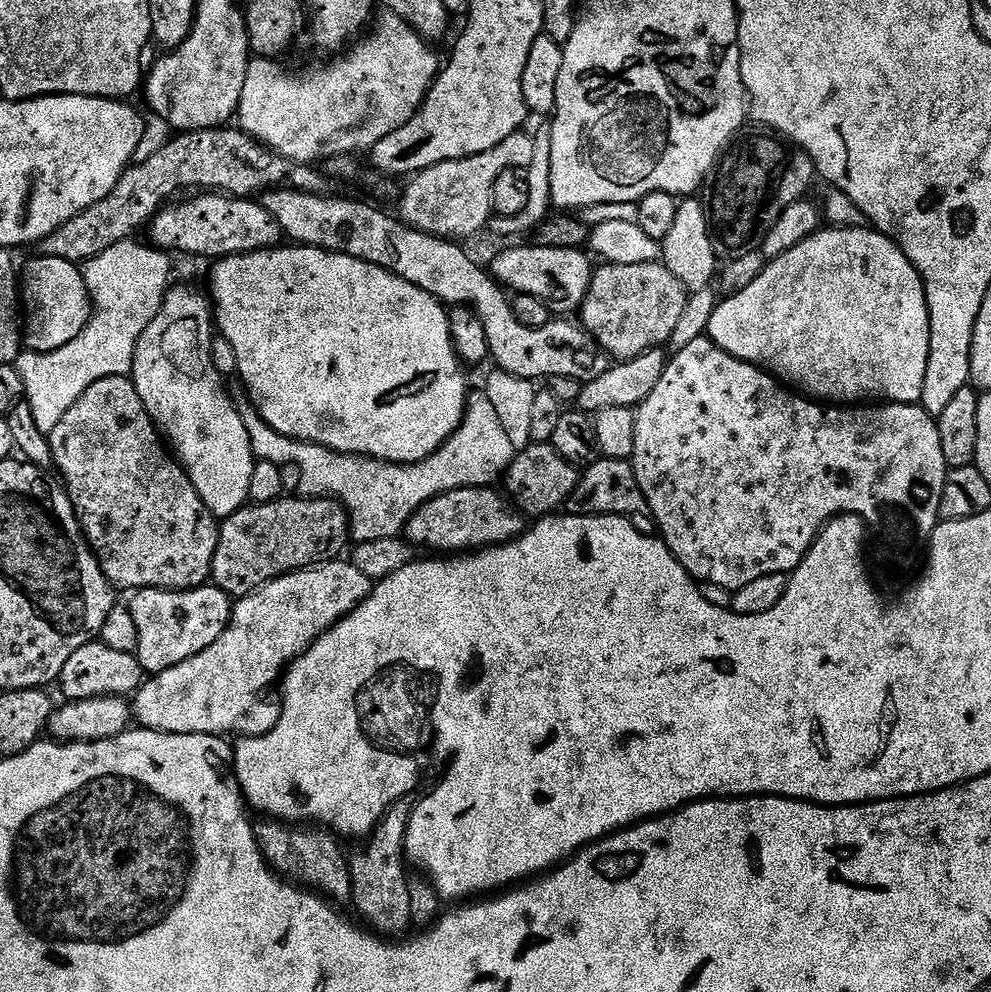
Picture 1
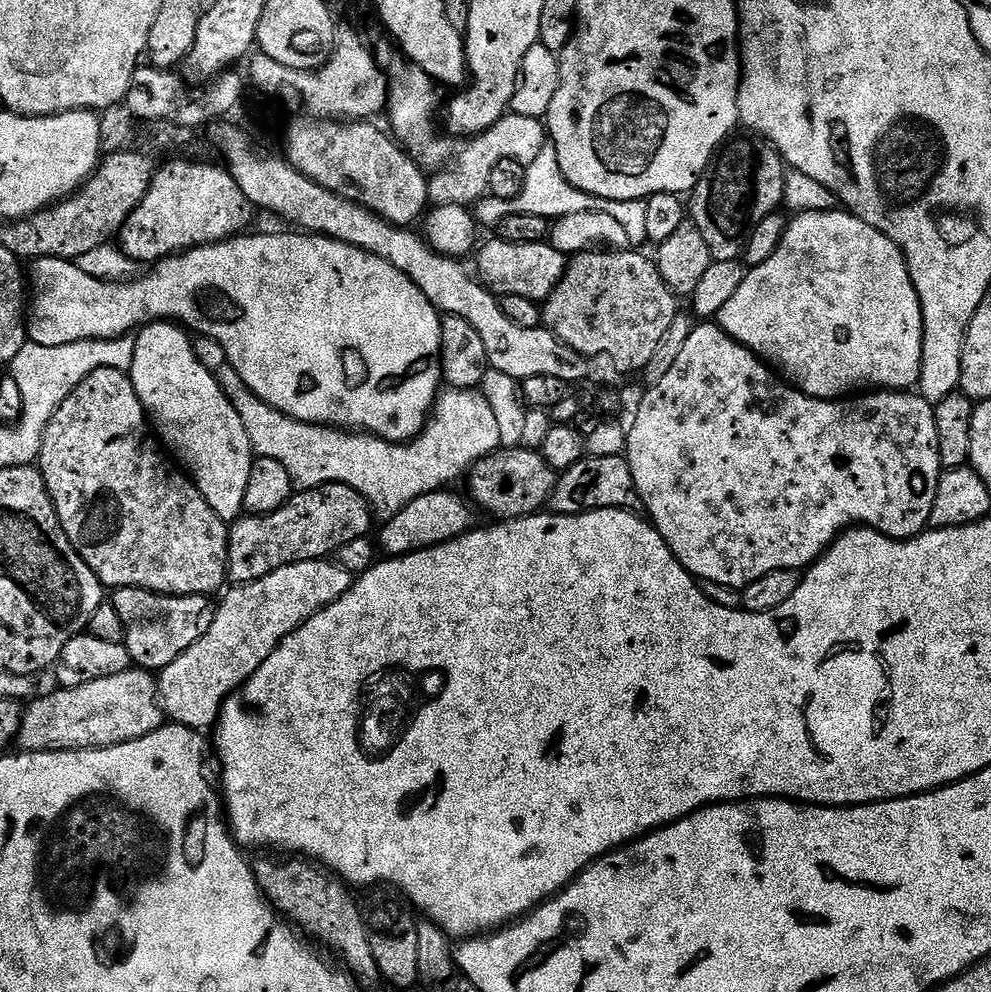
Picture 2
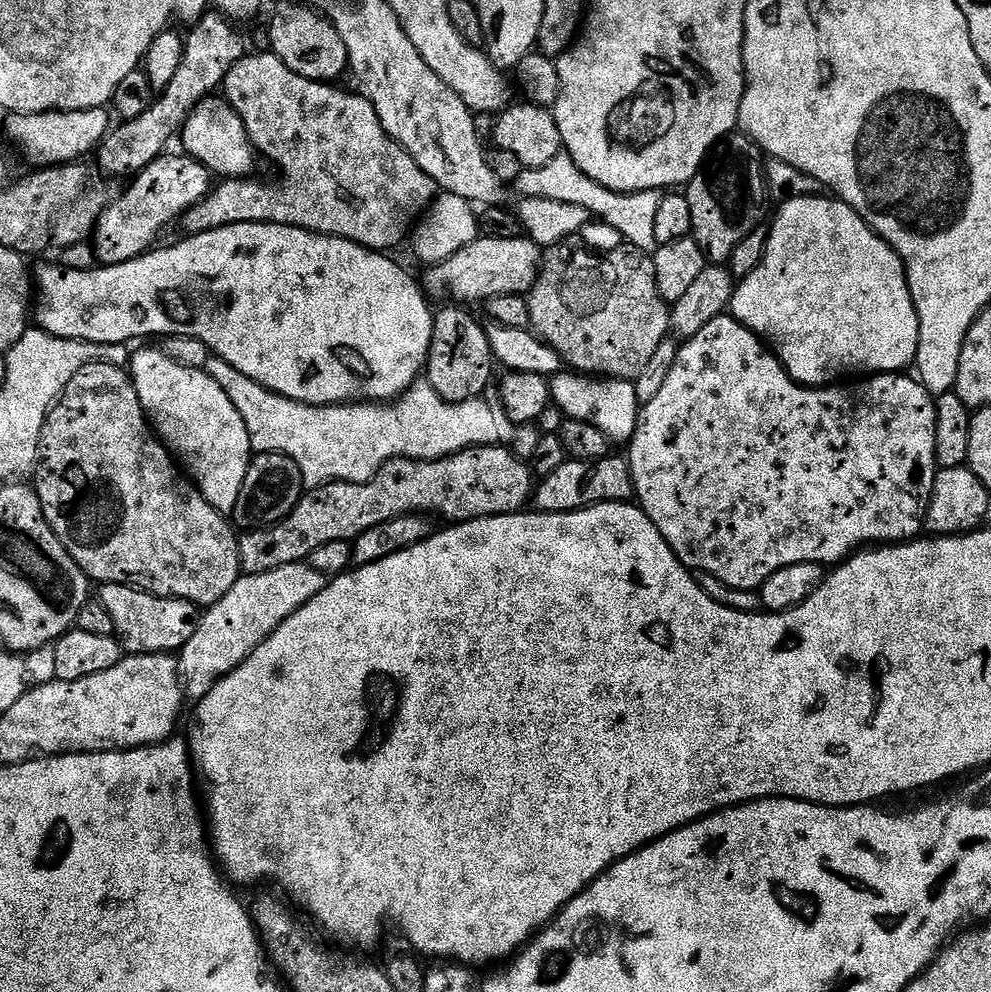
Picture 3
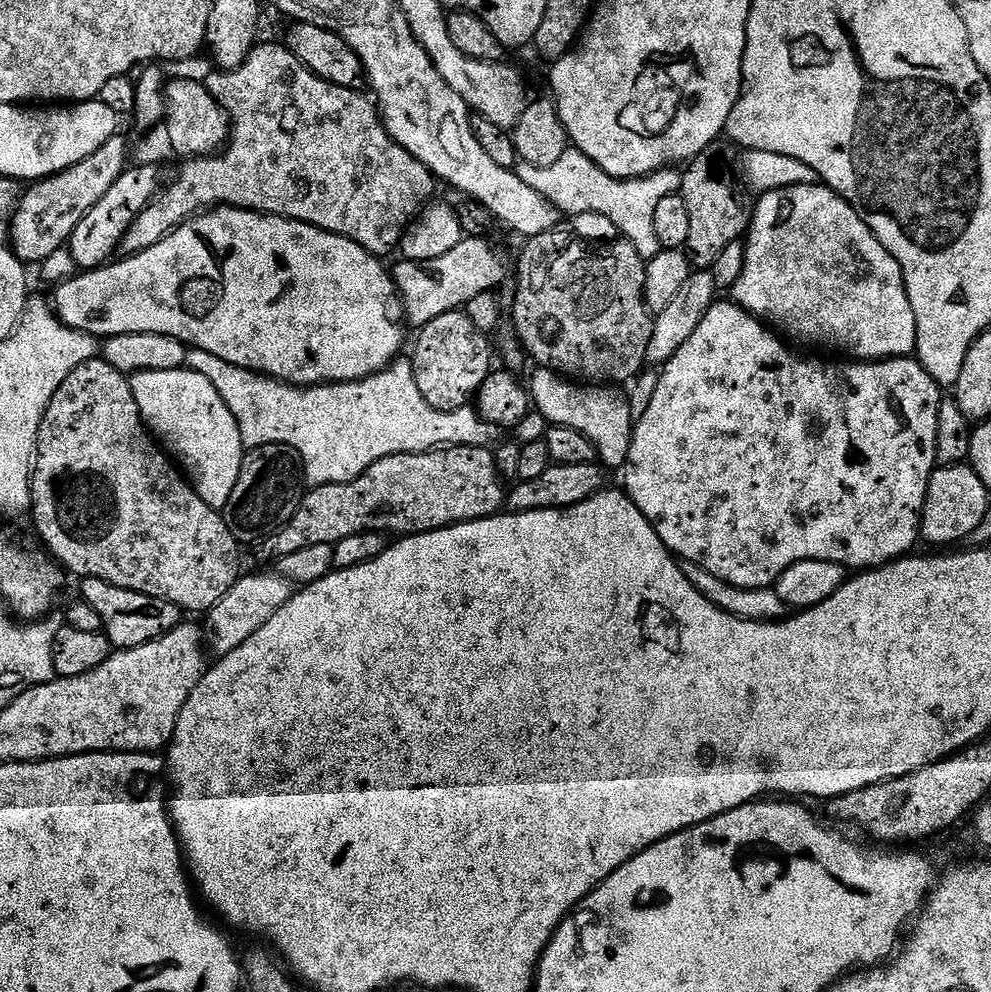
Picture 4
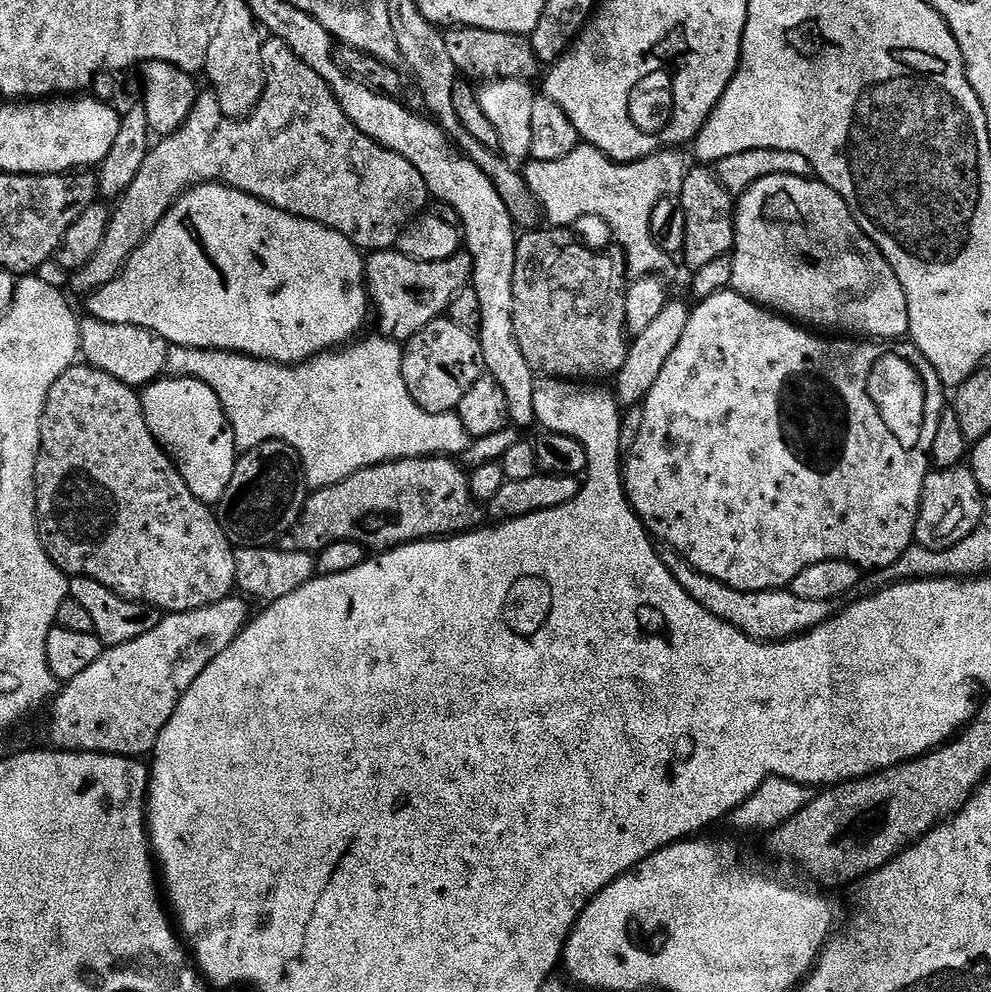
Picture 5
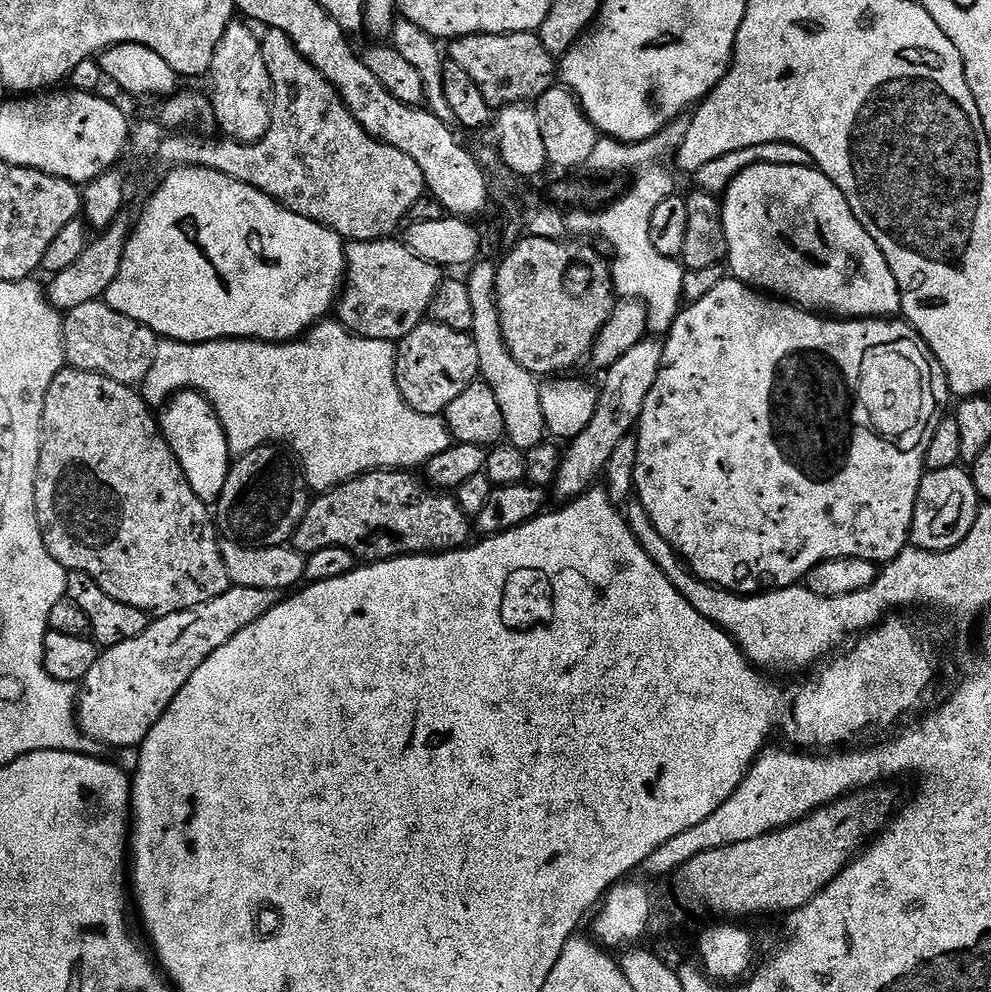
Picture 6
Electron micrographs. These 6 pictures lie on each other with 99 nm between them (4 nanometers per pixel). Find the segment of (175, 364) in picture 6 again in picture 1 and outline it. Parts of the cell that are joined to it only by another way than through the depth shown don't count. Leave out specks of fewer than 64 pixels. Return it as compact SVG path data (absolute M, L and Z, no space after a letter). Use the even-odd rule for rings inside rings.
M472 390L468 394L468 404L464 408L464 417L454 430L454 434L430 458L417 464L391 464L385 460L375 460L373 456L347 456L341 452L331 452L317 444L307 444L301 440L291 440L276 430L256 413L256 407L247 398L235 401L238 414L246 426L246 434L250 434L250 446L257 460L274 462L282 470L293 468L300 475L296 488L304 498L331 498L339 500L348 511L348 527L350 536L356 544L378 542L382 538L396 540L406 526L406 522L426 502L436 496L453 492L459 488L487 488L495 485L507 473L512 460L516 456L516 449L510 444L501 419L494 410L493 403L484 390Z

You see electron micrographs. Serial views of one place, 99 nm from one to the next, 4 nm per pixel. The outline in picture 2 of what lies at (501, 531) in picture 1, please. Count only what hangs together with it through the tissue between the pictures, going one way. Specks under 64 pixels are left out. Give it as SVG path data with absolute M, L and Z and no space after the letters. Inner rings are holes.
M441 490L422 494L414 498L398 514L387 517L380 528L380 540L378 539L378 548L385 557L409 556L411 552L426 550L438 546L442 542L450 542L462 534L472 531L474 521L472 521L472 512L474 508L463 495L455 496L452 490Z

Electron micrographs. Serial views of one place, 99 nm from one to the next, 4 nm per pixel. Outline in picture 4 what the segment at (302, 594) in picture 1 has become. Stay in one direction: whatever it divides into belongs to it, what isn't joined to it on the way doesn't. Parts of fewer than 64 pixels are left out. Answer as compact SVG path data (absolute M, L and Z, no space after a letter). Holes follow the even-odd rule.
M279 574L273 576L241 575L236 585L225 594L218 603L207 613L208 628L206 627L206 644L209 649L216 651L217 657L230 654L254 634L270 618L274 618L276 611L294 595L292 581Z

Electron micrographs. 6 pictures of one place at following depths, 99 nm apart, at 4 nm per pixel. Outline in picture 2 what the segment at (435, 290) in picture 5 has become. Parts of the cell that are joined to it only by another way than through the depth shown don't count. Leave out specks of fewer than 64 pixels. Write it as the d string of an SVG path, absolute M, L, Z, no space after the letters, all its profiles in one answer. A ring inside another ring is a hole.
M492 238L492 241L484 249L482 248L479 249L480 257L476 260L477 266L480 267L478 276L497 297L517 296L543 302L548 299L549 294L556 289L558 282L564 276L565 253L553 248L551 243L515 244Z

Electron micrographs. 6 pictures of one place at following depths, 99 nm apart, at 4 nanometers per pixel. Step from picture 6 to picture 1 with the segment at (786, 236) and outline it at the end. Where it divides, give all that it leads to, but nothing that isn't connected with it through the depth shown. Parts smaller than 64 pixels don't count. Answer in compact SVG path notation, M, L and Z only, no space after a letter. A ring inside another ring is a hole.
M824 226L819 232L816 232L810 238L806 238L806 242L798 242L798 246L794 246L794 250L786 250L786 254L782 254L777 260L769 260L764 265L762 274L758 274L758 278L754 278L754 282L750 282L750 286L746 286L746 290L741 292L733 292L727 298L721 299L717 303L714 314L708 323L707 339L712 340L726 354L730 354L734 358L744 360L747 364L755 364L765 370L770 370L771 375L785 385L791 386L797 393L803 394L808 398L815 398L820 402L827 402L832 406L856 406L861 402L887 402L889 404L920 404L922 398L922 382L926 382L926 362L930 354L930 318L928 317L928 303L926 302L926 294L924 292L924 283L918 274L918 270L906 258L906 254L902 251L899 244L895 240L891 240L889 236L884 236L881 232L873 230L871 227L863 228L843 228Z

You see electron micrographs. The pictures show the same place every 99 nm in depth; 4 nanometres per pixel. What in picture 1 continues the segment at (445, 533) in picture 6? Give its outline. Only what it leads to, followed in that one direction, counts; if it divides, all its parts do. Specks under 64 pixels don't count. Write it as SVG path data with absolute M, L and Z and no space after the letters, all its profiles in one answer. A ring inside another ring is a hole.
M531 443L528 448L517 451L516 456L512 460L506 475L503 477L503 491L509 500L524 513L528 518L543 518L551 516L557 510L563 509L567 505L570 494L574 494L574 486L578 486L580 481L580 472L577 465L572 464L566 458L562 458L562 454L558 454L558 450L554 450L551 444L534 444ZM281 498L265 504L249 503L239 508L232 516L223 517L220 524L218 546L214 550L211 583L221 588L228 596L239 598L249 596L266 582L277 580L291 572L311 568L313 564L325 564L327 560L337 559L344 547L350 544L348 511L339 500L331 498Z

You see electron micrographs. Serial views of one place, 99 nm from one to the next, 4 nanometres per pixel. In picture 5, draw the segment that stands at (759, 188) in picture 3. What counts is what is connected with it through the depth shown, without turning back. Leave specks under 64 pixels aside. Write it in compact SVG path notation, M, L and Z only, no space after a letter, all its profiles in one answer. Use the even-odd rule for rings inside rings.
M689 167L686 178L682 182L682 190L678 193L682 202L682 210L686 210L686 242L682 259L688 270L695 270L714 262L714 258L722 258L729 255L736 246L736 205L734 196L728 192L720 178L711 167Z

